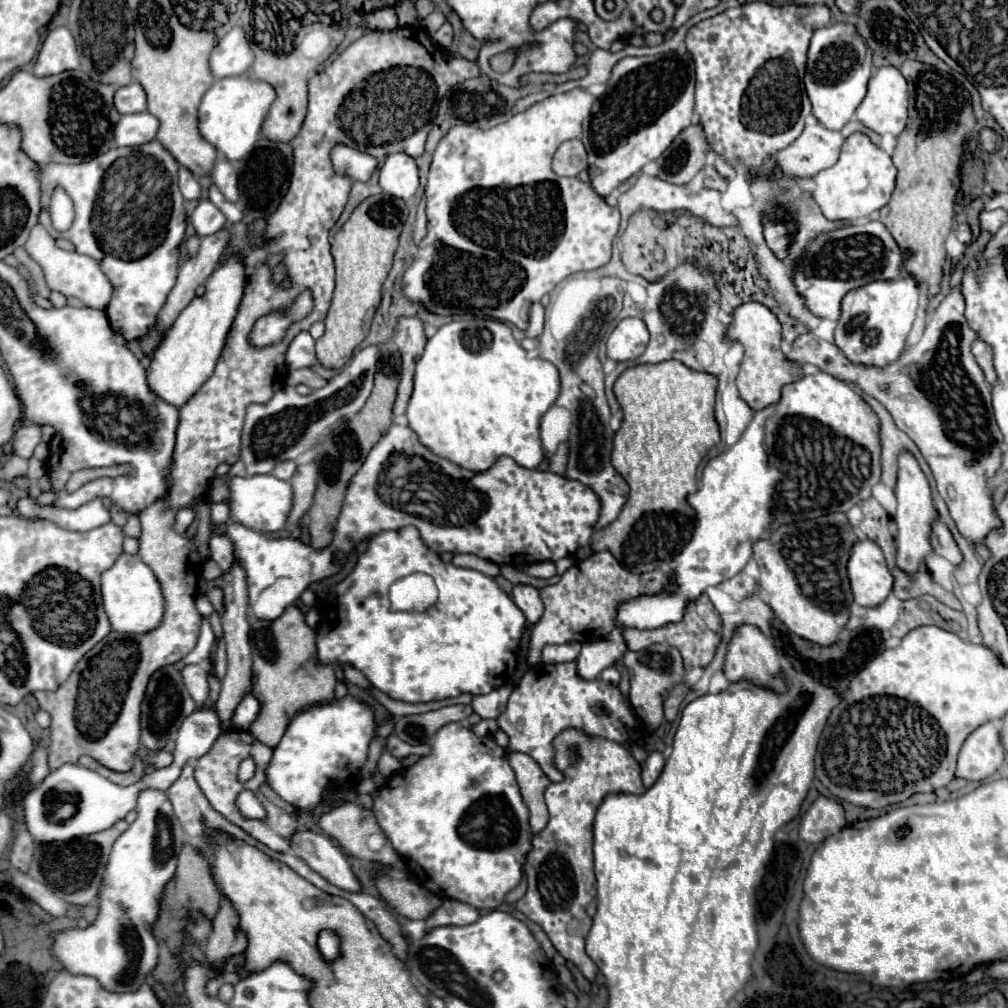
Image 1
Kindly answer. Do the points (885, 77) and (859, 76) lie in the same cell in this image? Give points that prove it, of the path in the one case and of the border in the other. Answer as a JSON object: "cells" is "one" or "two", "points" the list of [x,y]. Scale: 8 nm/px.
{"cells":"two","points":[[871,78],[874,74],[874,70]]}

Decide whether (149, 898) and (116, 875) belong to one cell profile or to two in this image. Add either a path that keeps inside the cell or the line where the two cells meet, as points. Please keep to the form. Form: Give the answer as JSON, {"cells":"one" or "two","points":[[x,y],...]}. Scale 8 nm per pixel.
{"cells":"one","points":[[133,883]]}

